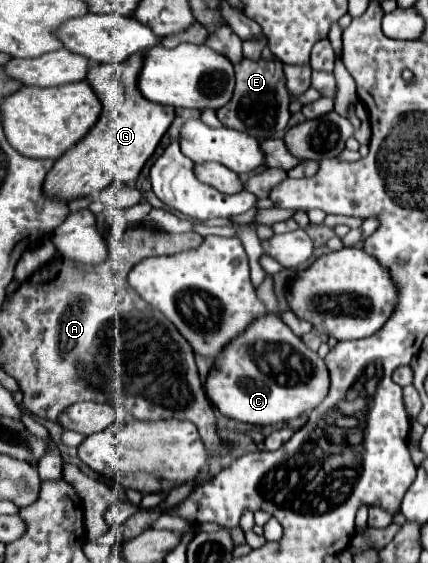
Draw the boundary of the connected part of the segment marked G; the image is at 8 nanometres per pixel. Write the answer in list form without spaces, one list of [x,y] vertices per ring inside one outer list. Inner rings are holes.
[[[130,55],[122,63],[92,63],[88,69],[88,83],[102,103],[102,113],[96,125],[56,159],[44,181],[44,193],[52,199],[72,201],[76,197],[94,197],[112,181],[130,185],[136,181],[140,169],[154,153],[162,135],[174,121],[174,107],[158,107],[138,95],[138,71],[142,71],[142,55]]]

